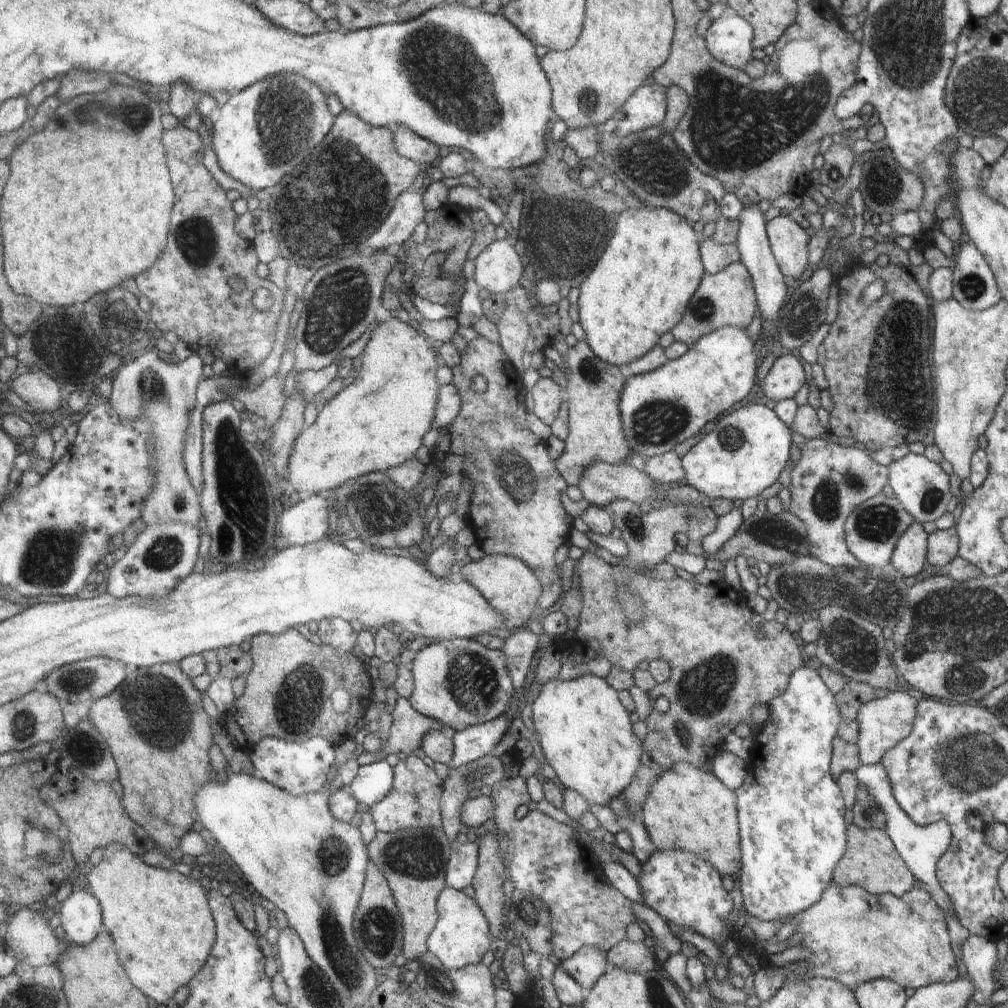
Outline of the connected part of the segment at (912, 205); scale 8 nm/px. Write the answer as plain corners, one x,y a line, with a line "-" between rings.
890,153
874,157
861,164
860,186
862,198
873,213
900,214
900,212
916,211
924,198
924,185
920,178
906,168
902,168

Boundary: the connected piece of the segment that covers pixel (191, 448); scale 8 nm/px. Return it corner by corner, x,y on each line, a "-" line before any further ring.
198,406
195,413
192,414
192,426
188,430
188,444
184,452
184,462
188,469
193,485
199,494
204,492
206,480
204,480
204,412
206,408

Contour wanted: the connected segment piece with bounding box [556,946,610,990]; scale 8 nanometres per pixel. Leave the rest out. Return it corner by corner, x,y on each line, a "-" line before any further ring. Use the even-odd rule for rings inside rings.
583,946
571,957
556,961
556,965
586,990
590,990
610,967
607,951
597,946

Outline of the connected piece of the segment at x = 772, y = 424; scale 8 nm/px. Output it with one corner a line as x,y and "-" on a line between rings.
762,403
751,404
720,418
720,422
681,458
682,470
685,481
700,494
740,504
746,498
759,497
764,488
780,478
780,472
790,464
790,448
792,432
774,409

